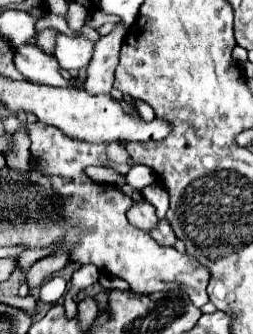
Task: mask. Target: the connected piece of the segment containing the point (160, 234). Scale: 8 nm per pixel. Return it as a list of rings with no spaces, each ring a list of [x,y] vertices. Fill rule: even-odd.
[[[167,219],[159,221],[157,229],[151,231],[151,237],[153,237],[159,245],[175,245],[175,243],[177,243],[177,237],[175,237],[175,233],[173,233],[173,229],[171,229],[171,225],[169,225]]]

